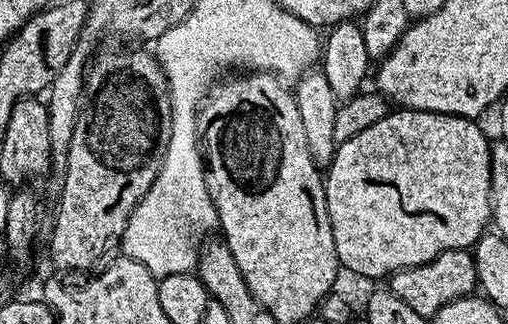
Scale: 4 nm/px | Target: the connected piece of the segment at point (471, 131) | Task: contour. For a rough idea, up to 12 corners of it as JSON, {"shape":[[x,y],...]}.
{"shape":[[392,109],[324,192],[346,272],[471,248],[492,218],[479,122]]}

